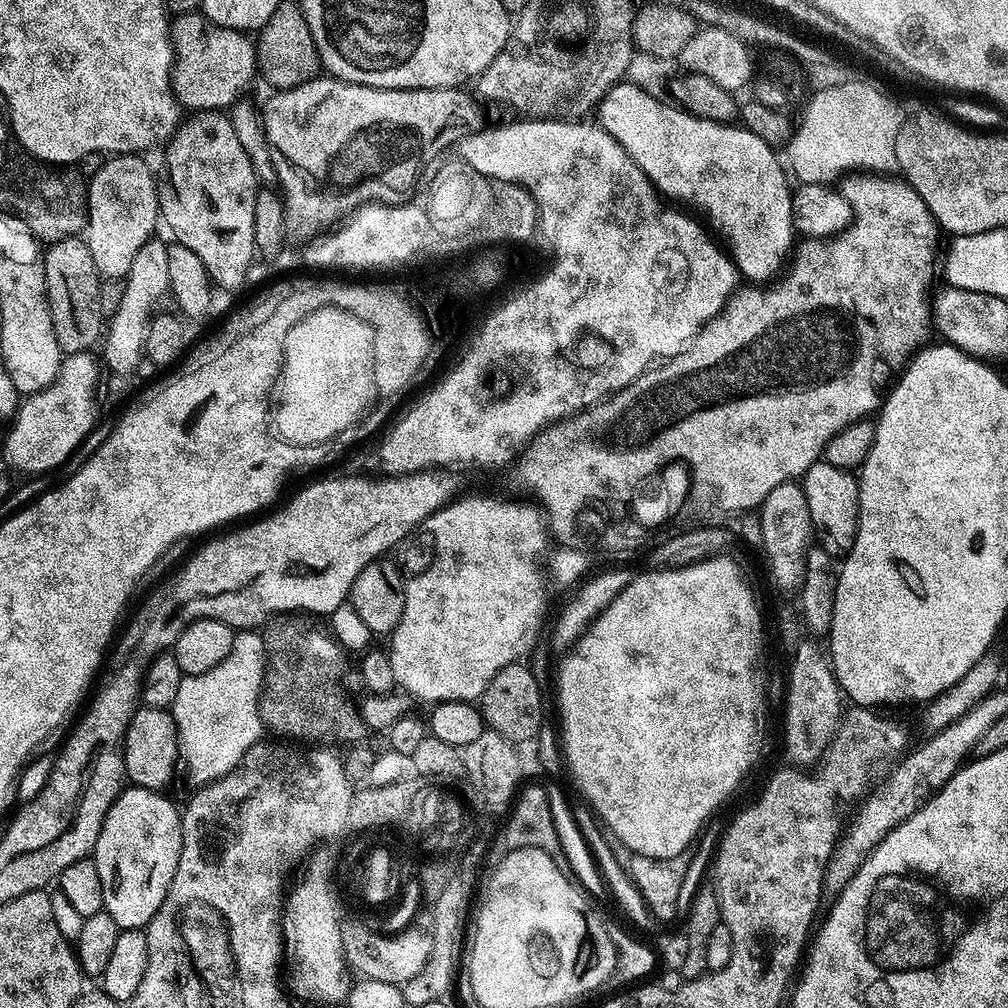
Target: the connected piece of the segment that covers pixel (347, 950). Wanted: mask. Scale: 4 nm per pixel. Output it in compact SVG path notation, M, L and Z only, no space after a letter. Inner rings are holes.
M413 922L400 932L385 934L383 931L375 932L364 924L345 923L341 930L342 946L344 947L345 961L361 977L390 982L391 984L404 985L407 980L414 978L422 966L430 958L432 949L432 929L427 923Z

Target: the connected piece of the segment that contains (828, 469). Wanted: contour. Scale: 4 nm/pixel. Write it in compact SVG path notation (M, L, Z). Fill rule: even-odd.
M817 462L802 477L815 543L833 558L843 558L854 546L860 521L860 481L849 469Z

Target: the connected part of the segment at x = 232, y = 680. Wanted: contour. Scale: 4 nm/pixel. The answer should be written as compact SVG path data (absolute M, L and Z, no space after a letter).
M218 662L214 670L206 670L206 674L185 676L178 686L178 694L174 694L174 702L170 709L173 722L176 723L176 738L180 741L180 755L183 767L188 767L192 775L193 785L211 784L220 776L225 776L239 764L241 758L261 739L262 725L259 718L259 698L254 696L254 686L246 686L244 680L236 680L236 672L226 672L226 664Z

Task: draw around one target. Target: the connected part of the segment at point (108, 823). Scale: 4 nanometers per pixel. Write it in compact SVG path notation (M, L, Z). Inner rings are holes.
M125 787L105 814L102 830L98 834L94 861L104 895L103 911L108 912L122 930L140 930L152 921L158 906L162 906L166 898L166 890L170 890L174 870L178 870L178 858L182 850L181 813L164 795L163 791L151 788Z

